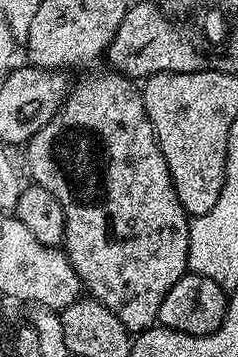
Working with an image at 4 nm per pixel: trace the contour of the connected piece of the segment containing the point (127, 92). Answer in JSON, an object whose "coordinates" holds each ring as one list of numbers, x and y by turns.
{"coordinates":[[107,71,104,77,99,77,96,81,83,81,76,89,74,86,59,108,59,113,53,115,53,119,49,119,49,123,45,123,45,127,41,127,41,131,37,131,37,135,33,135,30,141,26,142,25,150,27,149,27,163,31,167,30,180,45,187,45,191,49,191,49,195,53,195,57,203,61,203,61,211,67,220,63,232,65,252,82,281,82,288,94,300,100,301,109,311,113,311,113,315,117,315,117,319,121,319,121,323,125,323,125,327,131,330,132,334,138,335,158,322,161,302,164,301,165,295,169,295,173,283,177,283,177,279,181,279,184,273,188,272,189,214,183,210,177,199,167,160,155,138,153,123,149,123,149,115,145,111,143,94,136,86,134,89,131,85,134,85,132,78,124,77,122,73]]}

